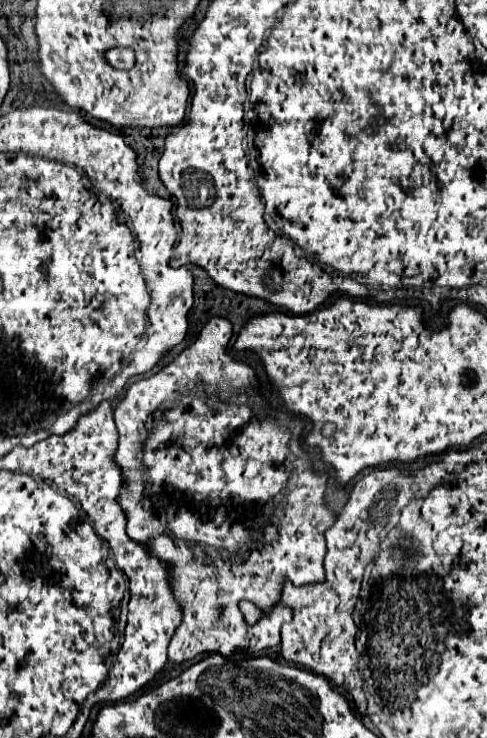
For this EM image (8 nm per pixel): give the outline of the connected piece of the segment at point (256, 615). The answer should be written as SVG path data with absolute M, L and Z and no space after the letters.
M242 600L242 602L240 602L240 612L244 614L244 620L248 622L248 626L254 626L254 624L264 616L264 610L258 608L258 606L254 606L254 604L248 602L248 600Z

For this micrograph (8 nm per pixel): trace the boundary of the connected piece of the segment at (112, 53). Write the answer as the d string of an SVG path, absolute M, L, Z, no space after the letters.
M112 48L106 52L106 60L112 68L132 68L134 52L130 54L128 48Z

